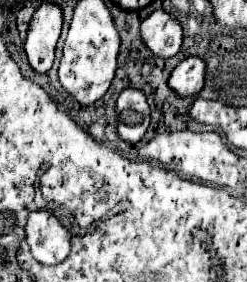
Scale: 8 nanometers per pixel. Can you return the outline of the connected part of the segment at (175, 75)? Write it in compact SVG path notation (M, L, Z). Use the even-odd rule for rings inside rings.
M198 57L180 61L168 79L168 87L180 97L198 95L204 87L204 61Z

